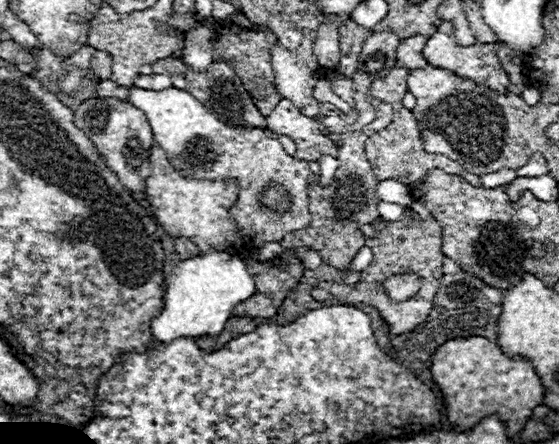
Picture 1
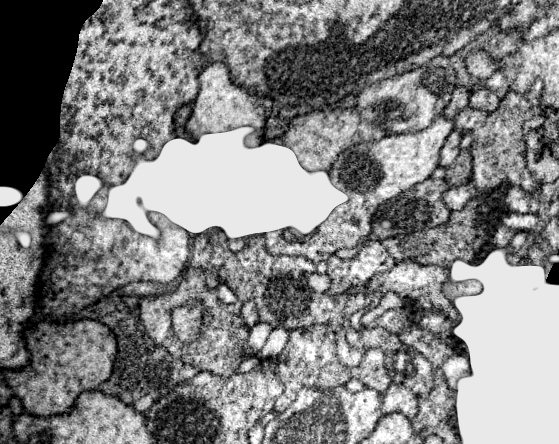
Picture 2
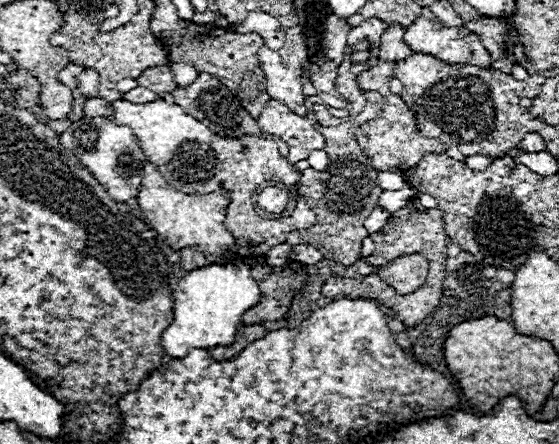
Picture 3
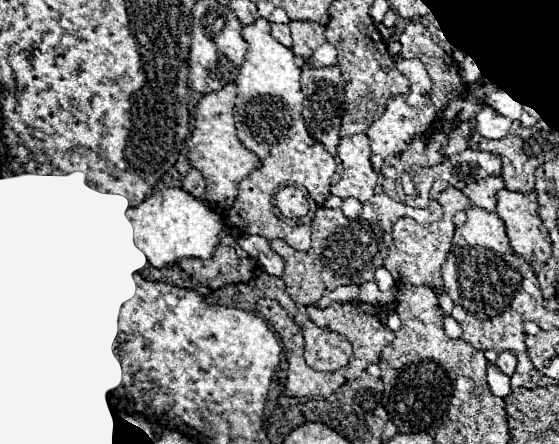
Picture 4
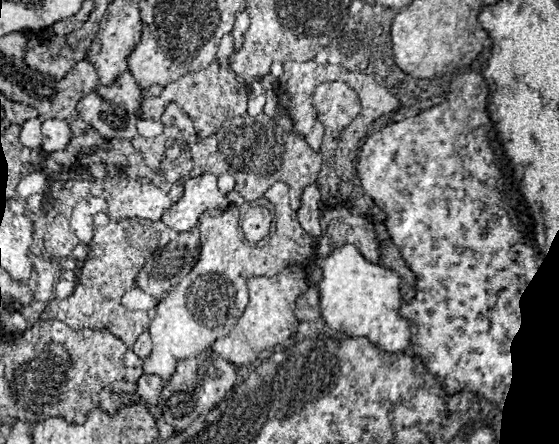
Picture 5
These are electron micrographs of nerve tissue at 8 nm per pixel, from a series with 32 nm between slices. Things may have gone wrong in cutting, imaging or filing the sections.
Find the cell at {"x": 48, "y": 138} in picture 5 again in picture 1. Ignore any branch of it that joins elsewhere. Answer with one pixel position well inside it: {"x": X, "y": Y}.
{"x": 369, "y": 15}

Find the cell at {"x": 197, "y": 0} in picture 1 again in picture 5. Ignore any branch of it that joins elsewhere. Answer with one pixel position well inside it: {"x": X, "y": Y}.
{"x": 64, "y": 288}

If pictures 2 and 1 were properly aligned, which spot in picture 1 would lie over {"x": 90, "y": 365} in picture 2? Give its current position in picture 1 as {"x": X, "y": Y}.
{"x": 476, "y": 358}

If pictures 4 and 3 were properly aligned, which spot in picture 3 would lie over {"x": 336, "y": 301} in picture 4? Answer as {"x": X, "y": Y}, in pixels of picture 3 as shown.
{"x": 376, "y": 232}

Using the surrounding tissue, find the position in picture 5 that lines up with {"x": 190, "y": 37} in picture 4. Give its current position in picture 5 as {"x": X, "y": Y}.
{"x": 207, "y": 410}

